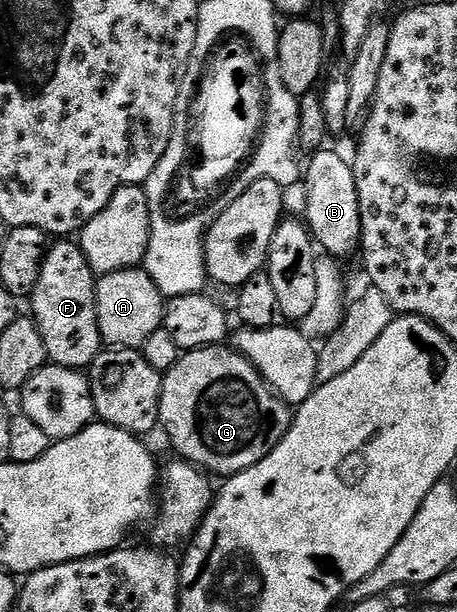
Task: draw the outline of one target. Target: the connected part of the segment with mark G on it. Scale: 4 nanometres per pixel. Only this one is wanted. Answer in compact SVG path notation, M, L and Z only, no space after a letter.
M212 344L206 348L186 351L179 362L175 362L175 366L171 366L171 370L161 378L160 431L169 435L169 440L177 451L174 453L180 459L197 465L214 477L231 477L267 458L273 447L289 433L289 428L293 425L293 414L294 409L270 388L257 367L233 346Z

